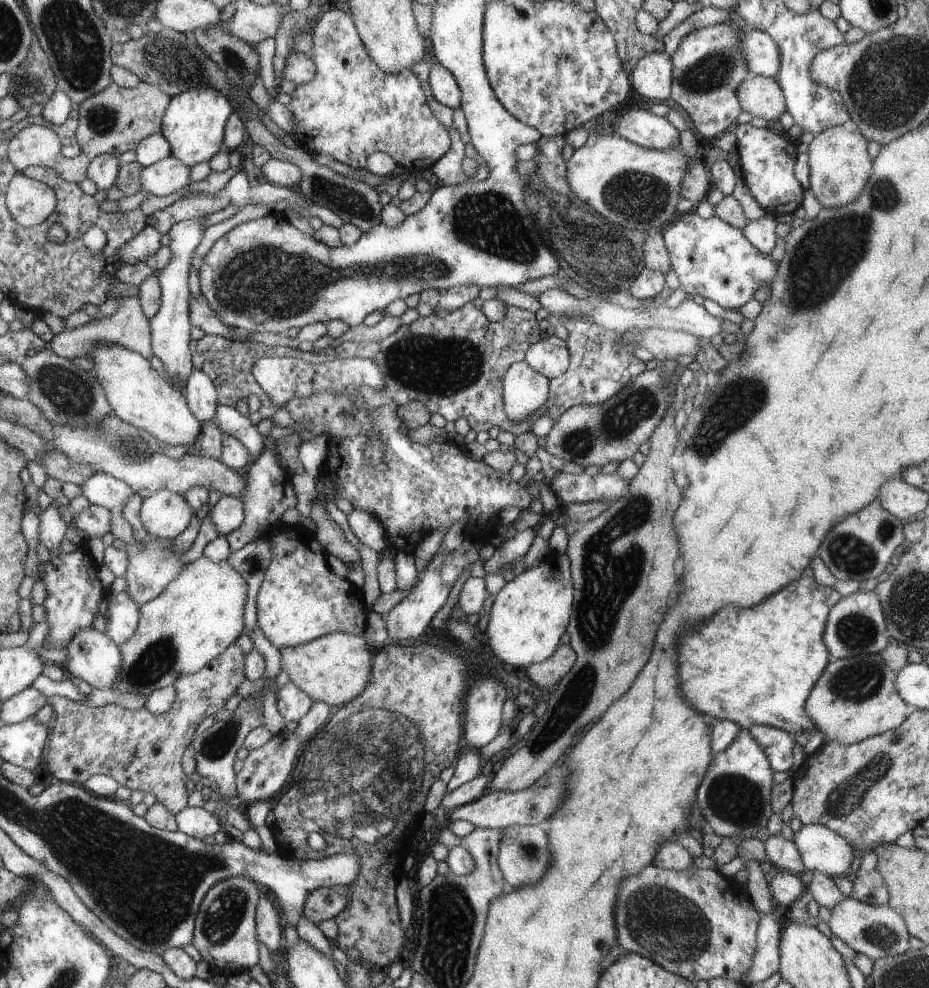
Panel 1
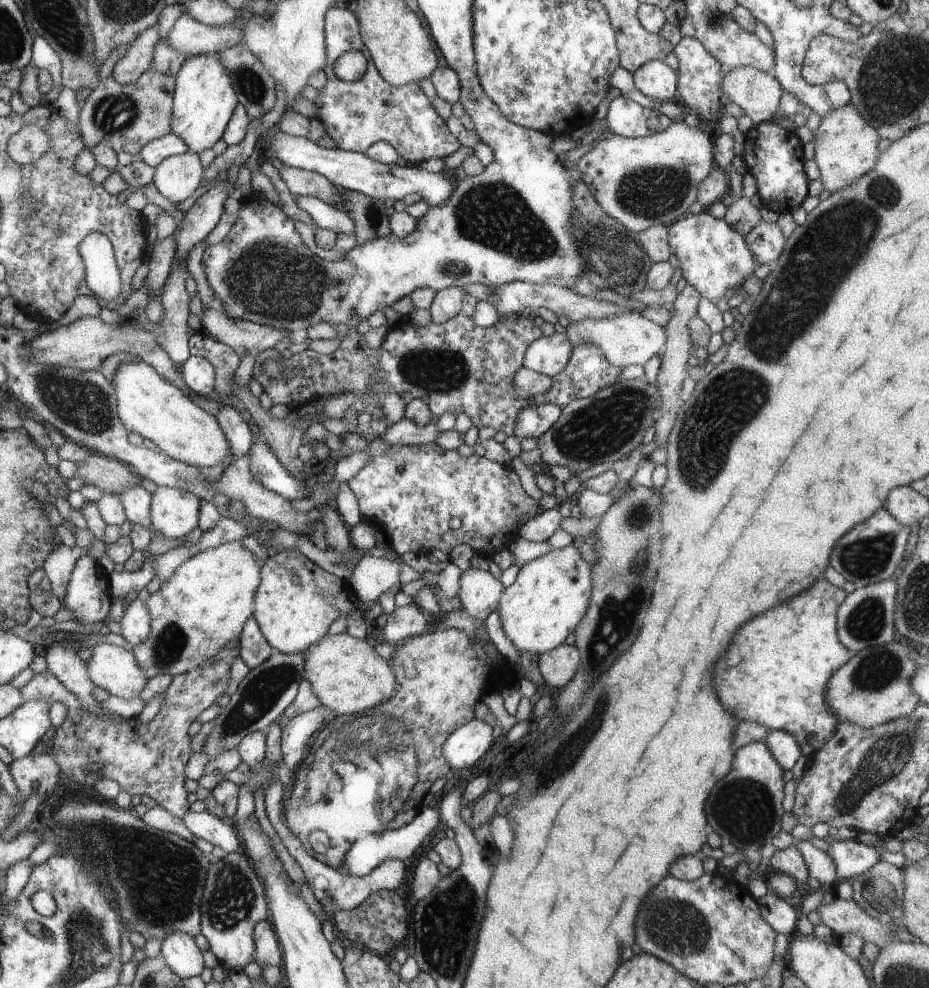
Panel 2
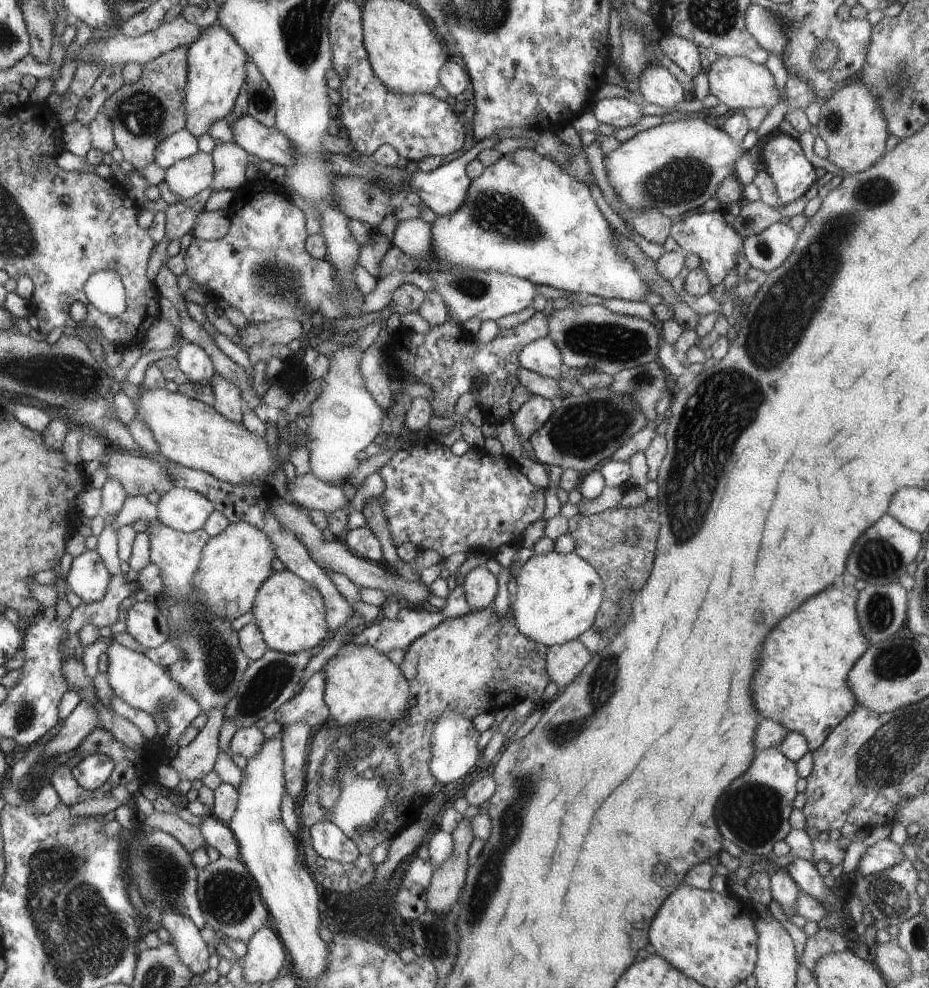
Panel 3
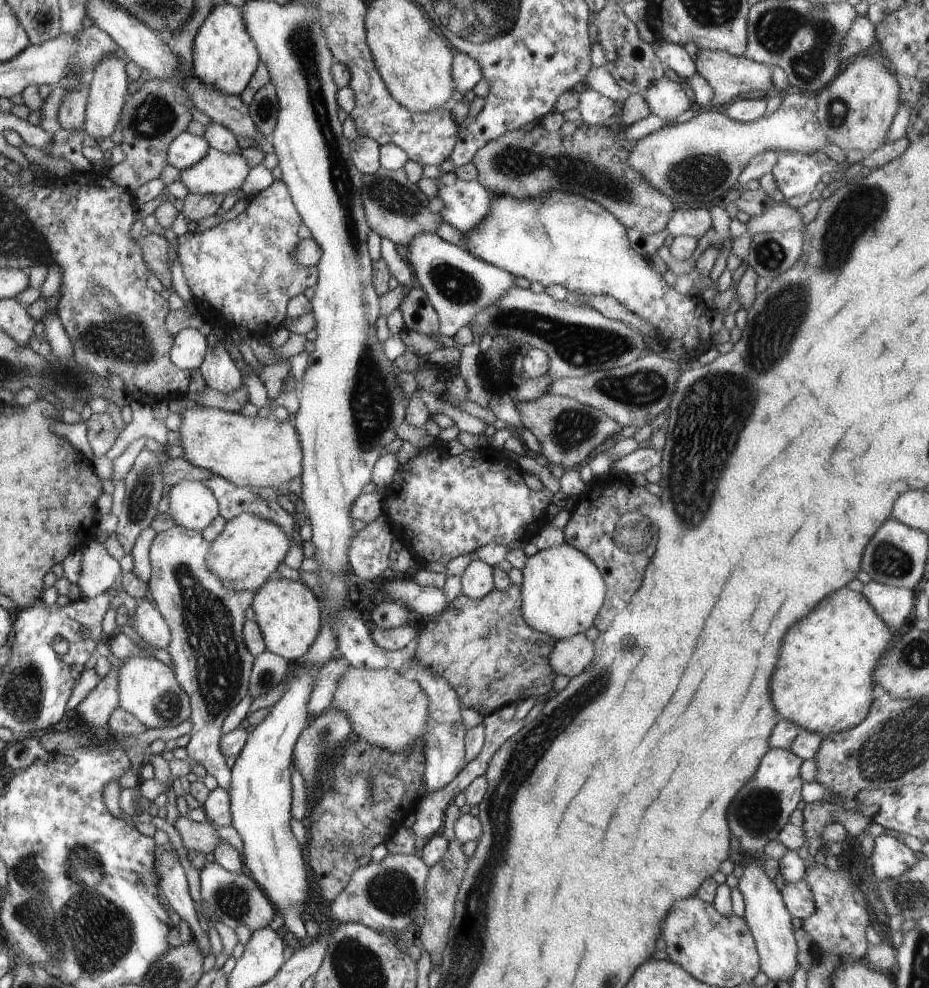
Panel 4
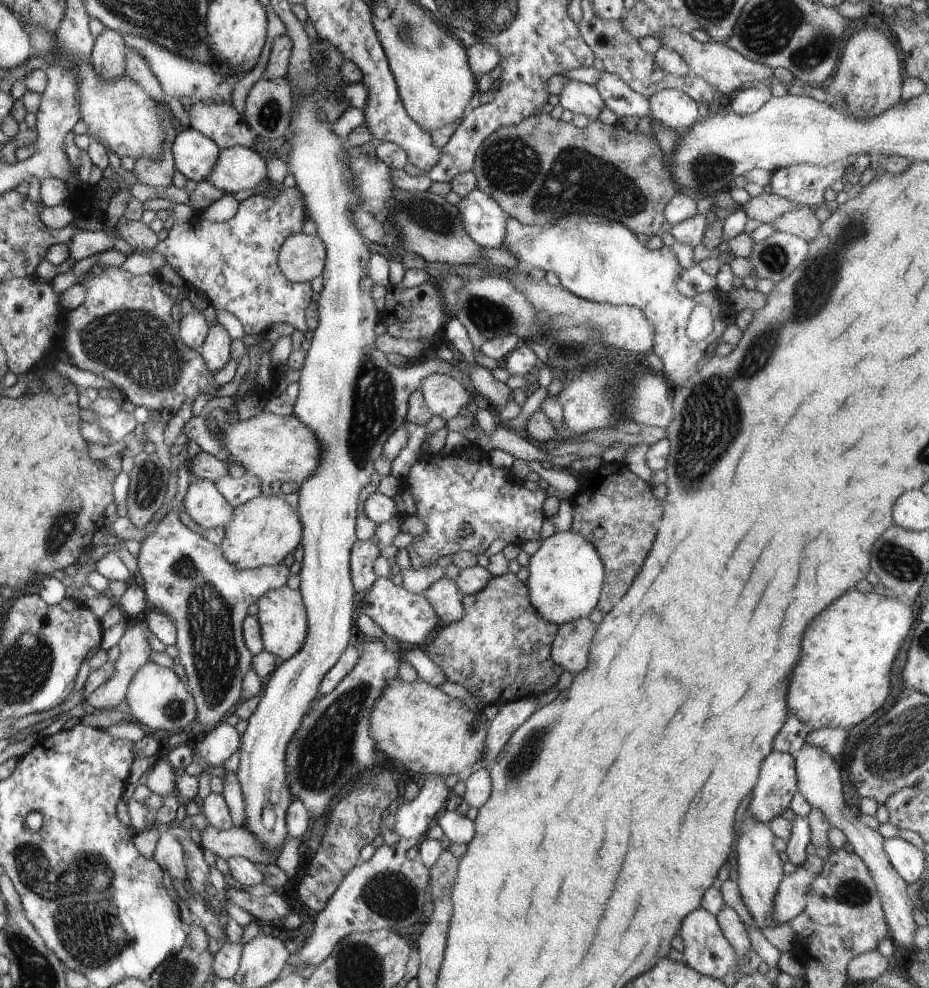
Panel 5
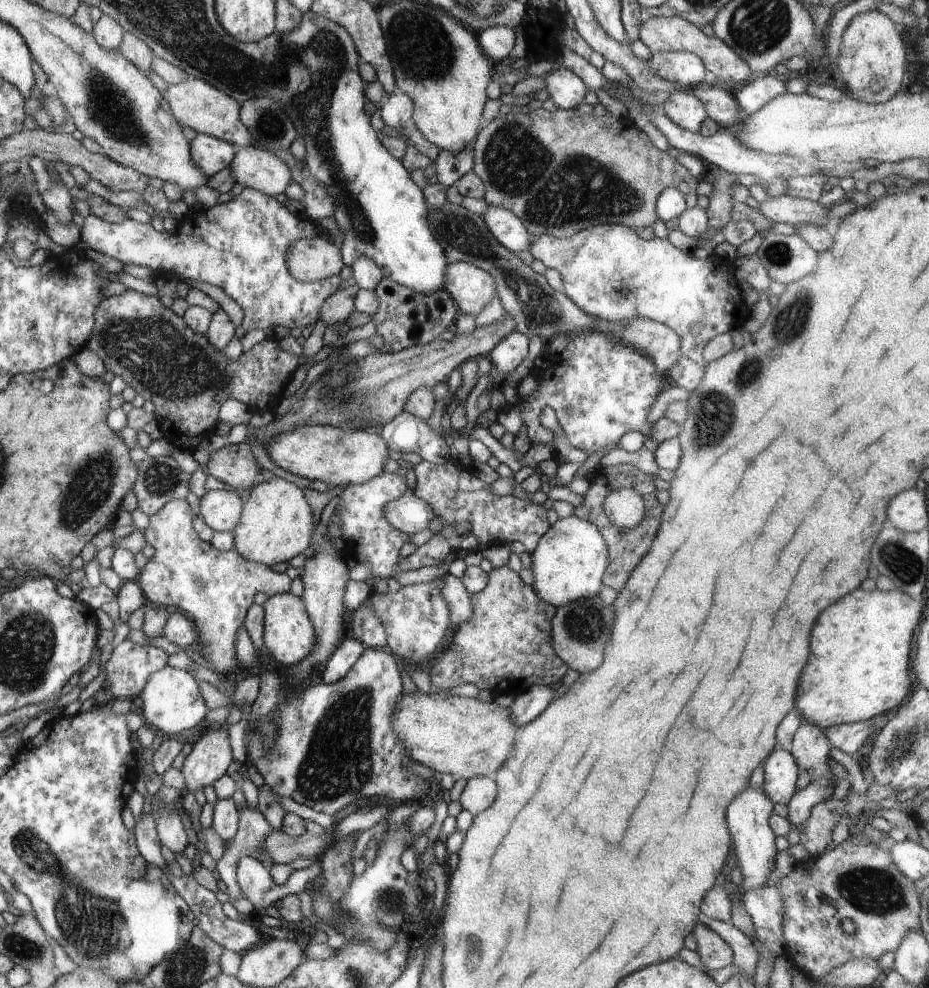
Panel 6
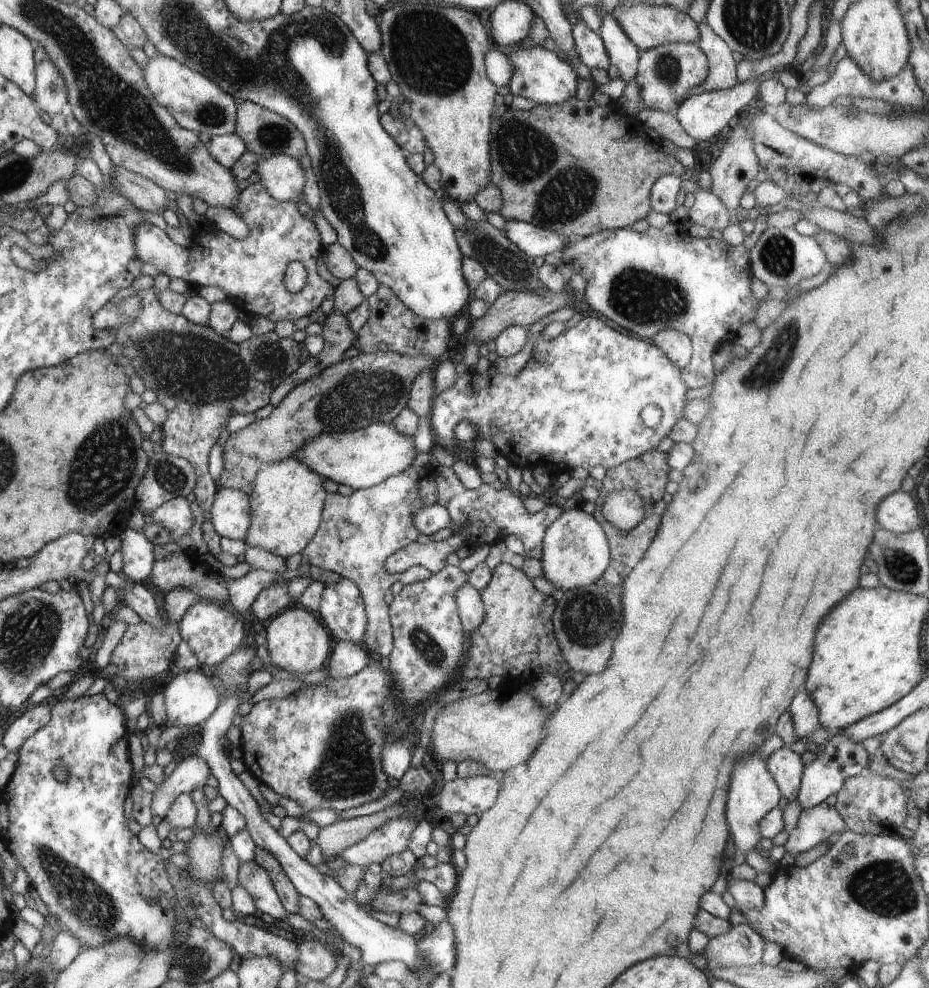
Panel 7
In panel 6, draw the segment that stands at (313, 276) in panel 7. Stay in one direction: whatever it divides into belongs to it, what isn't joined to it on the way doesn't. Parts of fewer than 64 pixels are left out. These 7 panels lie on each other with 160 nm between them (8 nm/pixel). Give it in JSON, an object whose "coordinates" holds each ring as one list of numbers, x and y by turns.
{"coordinates":[[245,188,234,198,223,198,213,207,206,208,206,212,192,211,192,216,186,216,179,223,173,234,166,231,156,231,151,223,139,223,126,219,122,224,107,223,101,218,90,214,85,218,81,229,81,238,97,251,113,256,124,264,140,264,151,268,153,272,163,272,173,268,190,280,208,282,224,290,237,302,244,311,242,328,250,332,255,328,306,328,314,326,319,320,321,306,332,296,340,284,338,277,303,283,290,276,285,263,285,252,291,244,300,239,314,238,314,226,304,214,292,213,283,203,262,191]]}

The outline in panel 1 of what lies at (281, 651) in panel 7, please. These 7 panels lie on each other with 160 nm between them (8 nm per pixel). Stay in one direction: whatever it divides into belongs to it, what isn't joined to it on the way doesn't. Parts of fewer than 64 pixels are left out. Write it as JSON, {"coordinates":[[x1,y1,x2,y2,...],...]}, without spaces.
{"coordinates":[[280,523,273,526,264,540,272,544,272,560,266,567,262,584,255,598,257,623,264,636,277,649,306,644,330,633,362,634,366,626,366,604,362,598,362,590,330,569,327,561,328,554,314,532,300,524,286,526]]}

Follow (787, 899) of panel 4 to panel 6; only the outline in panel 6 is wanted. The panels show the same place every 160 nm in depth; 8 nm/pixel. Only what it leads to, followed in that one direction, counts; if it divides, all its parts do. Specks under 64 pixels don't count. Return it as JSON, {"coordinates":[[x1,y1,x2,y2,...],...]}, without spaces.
{"coordinates":[[764,885,757,889,742,891,740,900,746,912,750,914,758,938,776,957,782,955,785,951,785,904,779,886]]}

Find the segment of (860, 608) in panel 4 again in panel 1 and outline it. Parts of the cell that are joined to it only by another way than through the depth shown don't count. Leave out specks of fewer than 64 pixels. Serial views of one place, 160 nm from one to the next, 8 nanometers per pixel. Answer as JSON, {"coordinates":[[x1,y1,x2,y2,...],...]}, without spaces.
{"coordinates":[[806,568,794,584,784,586,782,590,778,590,778,594,770,596,756,608,752,606,740,610,736,606,724,606,722,610,718,610,716,620,708,618,702,624,702,634,700,626,694,626,694,630,688,630,678,640,678,678,682,696,698,712,735,722,743,729,766,725,788,731,802,746,806,755,812,754,825,743,825,738,806,716,805,702,830,662,823,634,830,609,841,598,835,588,820,586,814,580,812,570]]}

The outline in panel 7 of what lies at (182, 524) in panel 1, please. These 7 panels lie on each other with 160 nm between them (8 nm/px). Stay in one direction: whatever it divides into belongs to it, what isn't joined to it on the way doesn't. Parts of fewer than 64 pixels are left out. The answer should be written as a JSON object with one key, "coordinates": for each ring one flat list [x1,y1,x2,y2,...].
{"coordinates":[[220,487,210,510,220,537,244,540,251,523,249,496,238,489]]}

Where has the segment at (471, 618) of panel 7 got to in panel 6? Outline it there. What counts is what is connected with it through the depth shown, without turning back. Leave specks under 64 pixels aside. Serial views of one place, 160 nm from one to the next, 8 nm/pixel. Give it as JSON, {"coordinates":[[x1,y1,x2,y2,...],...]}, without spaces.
{"coordinates":[[448,573,441,582,440,590,448,605,452,626,458,626,471,619,473,613,472,595,465,589,461,579]]}

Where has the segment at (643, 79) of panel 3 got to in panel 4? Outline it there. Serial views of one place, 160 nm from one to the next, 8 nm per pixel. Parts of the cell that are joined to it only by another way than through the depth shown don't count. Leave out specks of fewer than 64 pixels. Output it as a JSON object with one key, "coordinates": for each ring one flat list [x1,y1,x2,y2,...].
{"coordinates":[[665,78,656,80,654,86,642,94,651,114,663,120,676,120,693,107,690,98,680,84]]}

